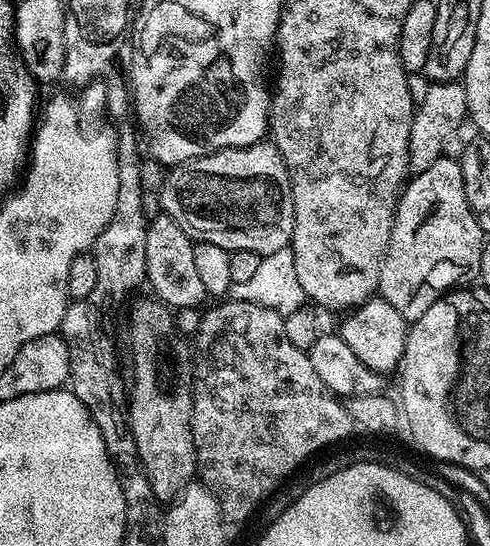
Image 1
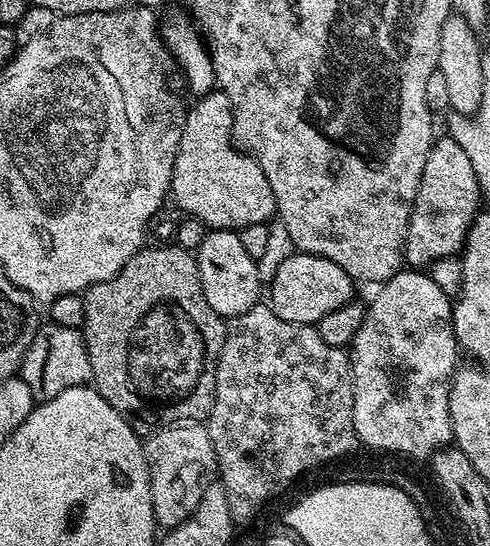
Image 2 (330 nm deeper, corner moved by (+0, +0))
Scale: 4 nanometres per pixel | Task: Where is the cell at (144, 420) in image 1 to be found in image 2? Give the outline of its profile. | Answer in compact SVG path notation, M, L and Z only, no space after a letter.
M175 242L168 243L165 248L141 248L114 278L98 282L83 293L86 318L82 331L90 358L91 383L110 406L125 414L148 412L159 400L172 400L161 410L161 421L204 422L216 397L216 363L226 320L206 302L195 255Z

